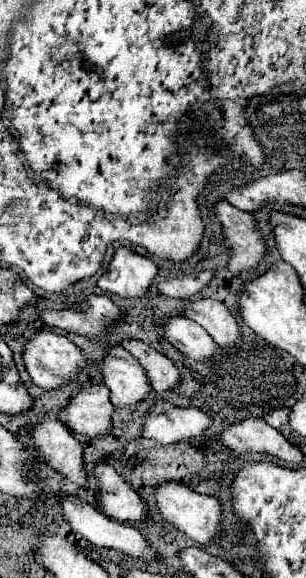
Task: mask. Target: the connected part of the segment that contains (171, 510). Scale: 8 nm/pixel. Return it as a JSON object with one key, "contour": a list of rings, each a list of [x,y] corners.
{"contour":[[[162,481],[154,487],[154,497],[156,497],[156,507],[158,513],[162,515],[162,519],[172,525],[176,531],[188,535],[192,541],[208,545],[218,529],[218,519],[220,519],[220,503],[216,501],[216,497],[210,495],[200,495],[196,491],[192,491],[190,487],[186,487],[184,483],[176,483],[176,481]]]}

